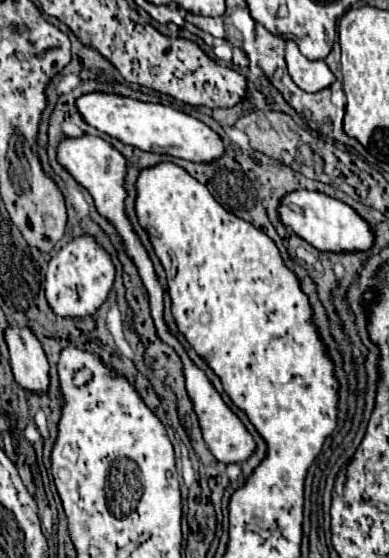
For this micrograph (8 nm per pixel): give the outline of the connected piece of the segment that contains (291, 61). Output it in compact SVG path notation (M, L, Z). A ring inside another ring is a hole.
M287 41L285 61L291 79L307 93L317 93L325 87L329 87L335 81L335 75L327 67L325 61L311 61L307 59L295 41Z

